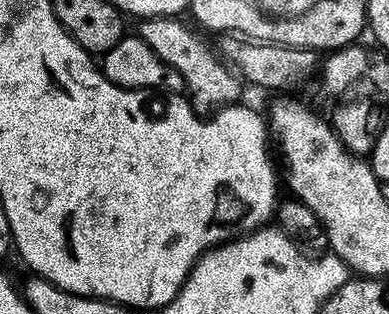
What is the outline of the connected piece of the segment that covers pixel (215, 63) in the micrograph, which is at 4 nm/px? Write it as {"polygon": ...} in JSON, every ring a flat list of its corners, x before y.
{"polygon":[[178,17,145,18,138,23,137,36,161,56,168,71,183,77,183,86,189,95,189,101,200,116,210,116,224,106,234,106,240,101,244,83,240,75,214,49,211,50]]}

